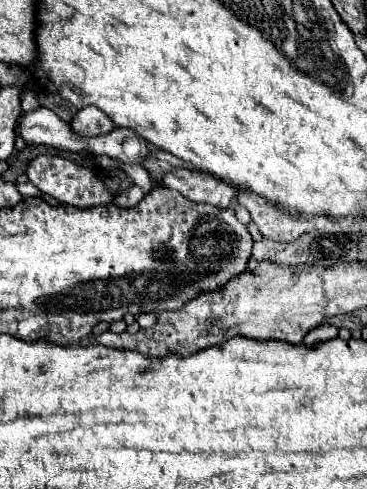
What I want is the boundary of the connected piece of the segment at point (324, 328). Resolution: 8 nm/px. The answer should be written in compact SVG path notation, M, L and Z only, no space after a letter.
M323 323L323 325L315 327L315 329L311 329L311 333L307 333L307 337L303 339L303 343L305 343L305 345L315 345L315 343L321 343L321 341L335 339L335 337L337 337L337 331L339 331L337 327Z

